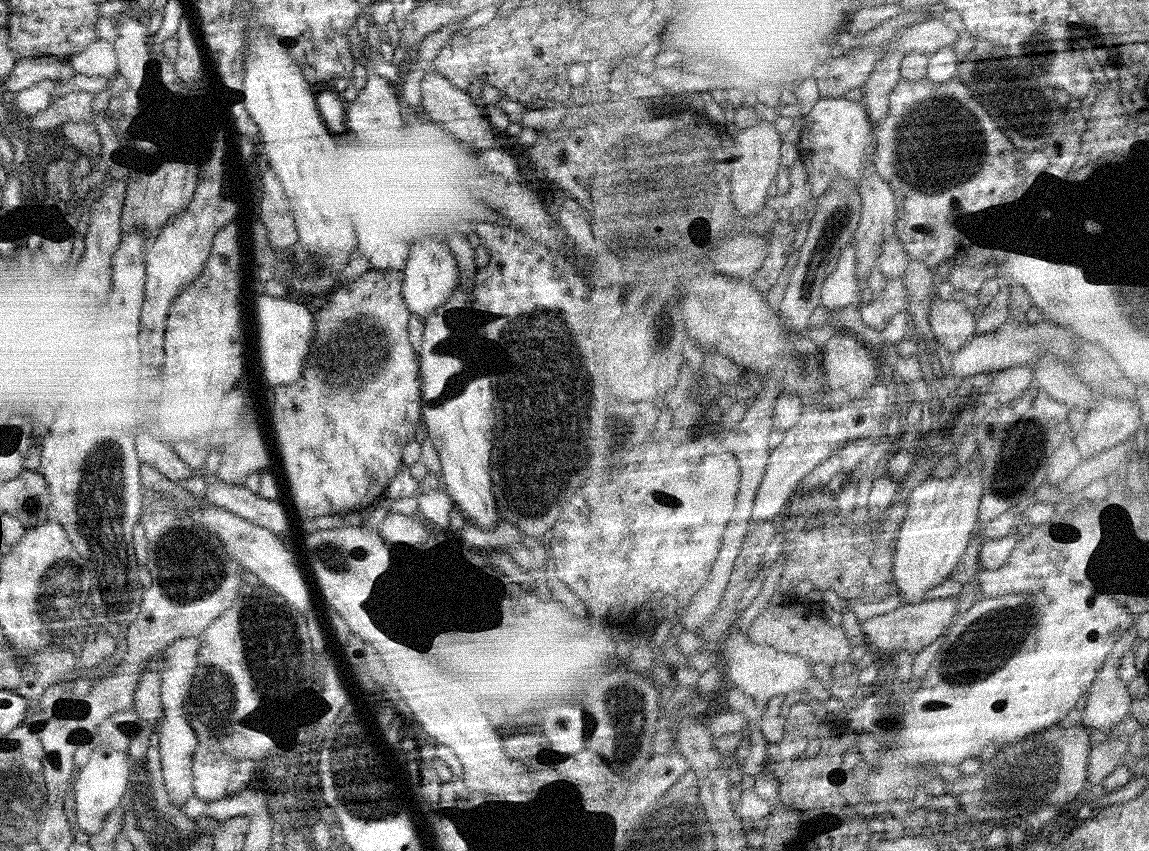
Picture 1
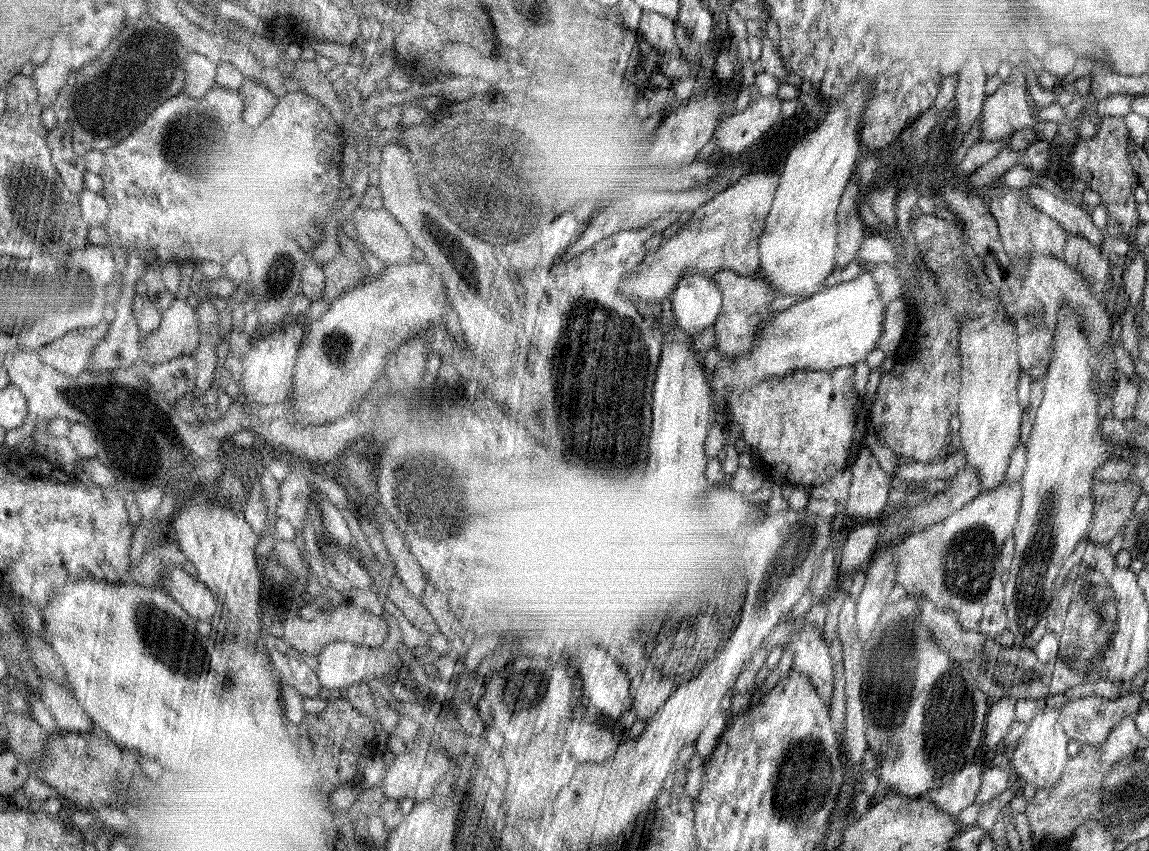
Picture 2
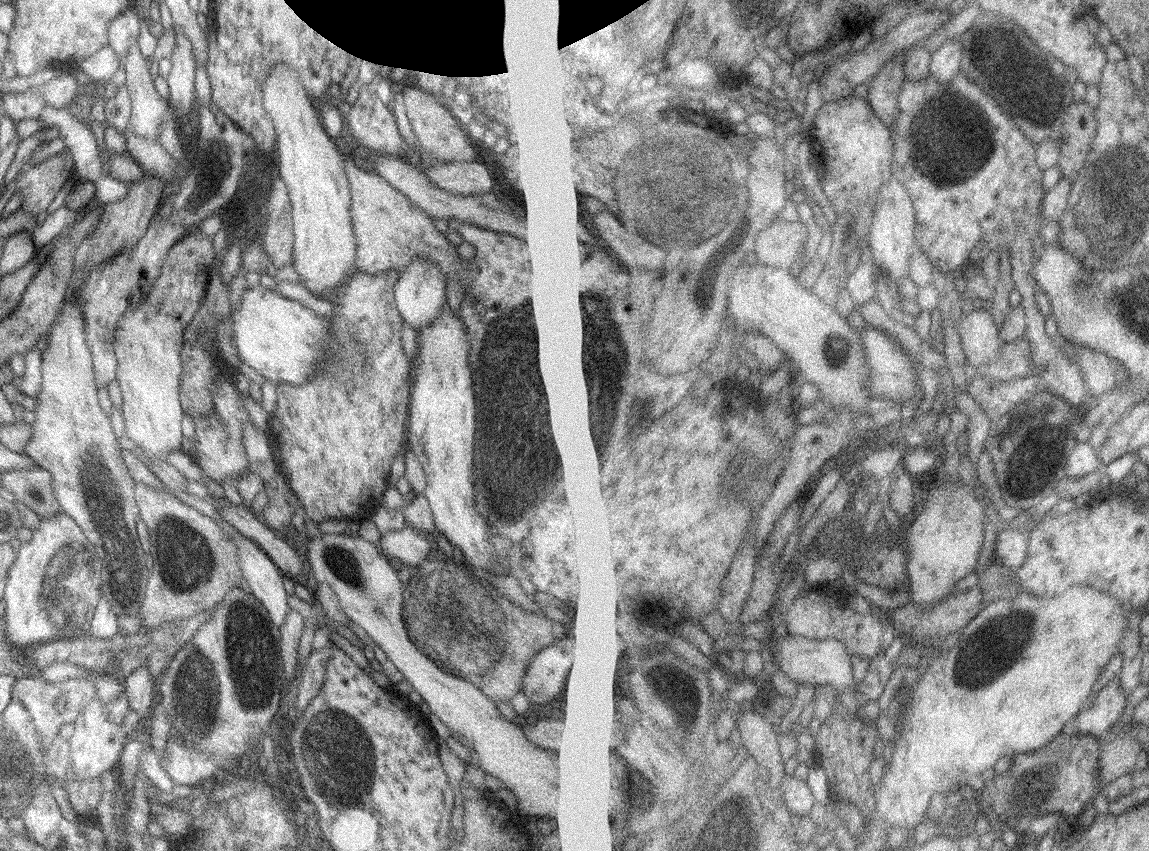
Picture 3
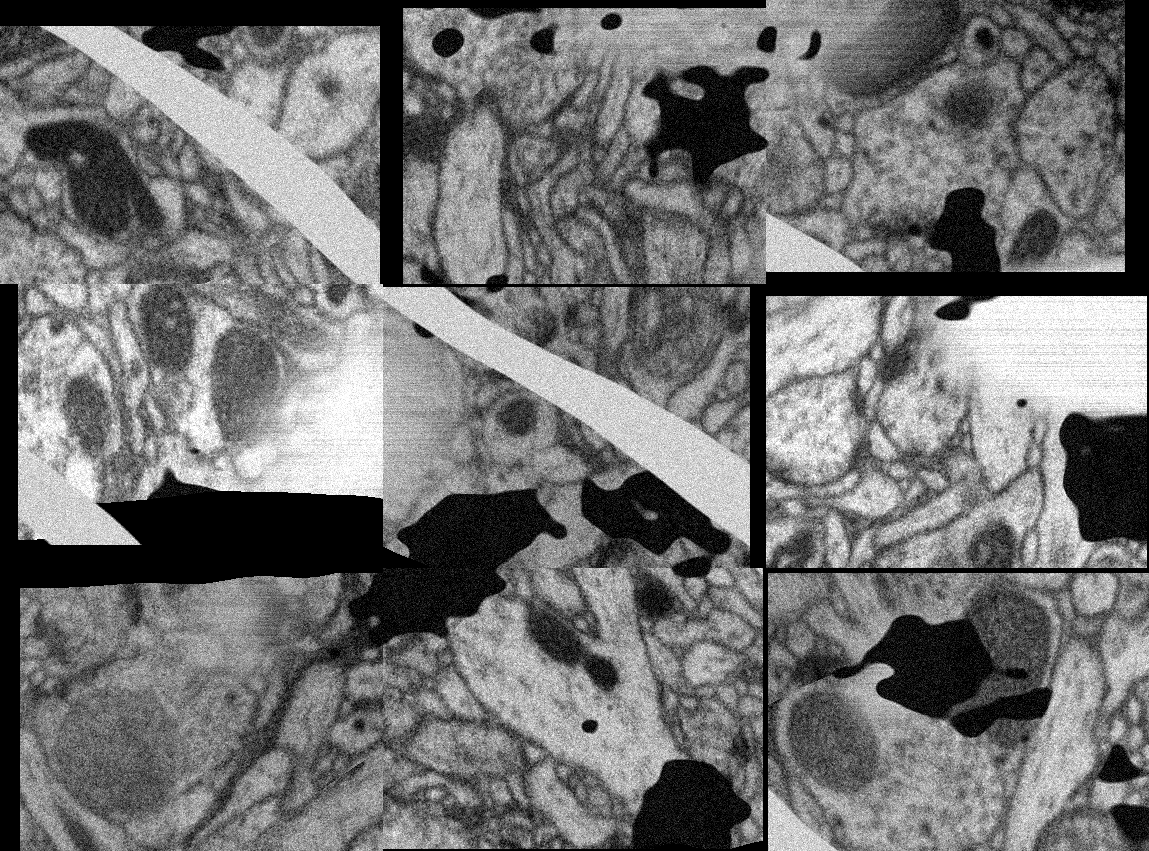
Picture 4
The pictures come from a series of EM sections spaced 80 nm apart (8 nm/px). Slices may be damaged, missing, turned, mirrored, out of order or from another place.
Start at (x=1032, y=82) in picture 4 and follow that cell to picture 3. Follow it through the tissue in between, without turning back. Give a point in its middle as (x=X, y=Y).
(x=883, y=89)

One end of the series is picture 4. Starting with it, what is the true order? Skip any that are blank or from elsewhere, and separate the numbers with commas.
4, 2, 3, 1

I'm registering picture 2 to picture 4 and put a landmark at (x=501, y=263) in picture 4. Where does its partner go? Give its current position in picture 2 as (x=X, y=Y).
(x=827, y=260)

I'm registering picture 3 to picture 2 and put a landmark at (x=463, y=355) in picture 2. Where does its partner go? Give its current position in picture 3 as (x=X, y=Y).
(x=719, y=348)

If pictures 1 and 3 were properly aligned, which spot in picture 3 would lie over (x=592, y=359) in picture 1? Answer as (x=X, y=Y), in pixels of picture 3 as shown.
(x=629, y=338)

